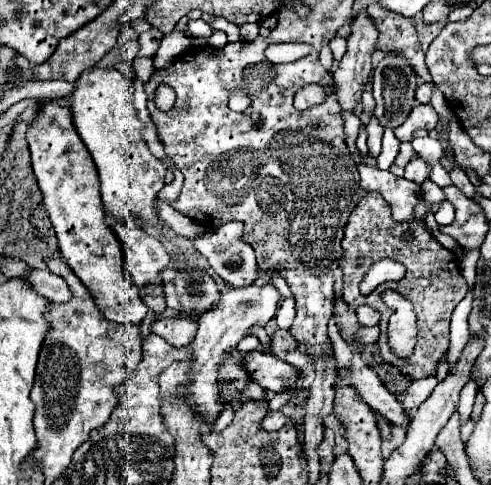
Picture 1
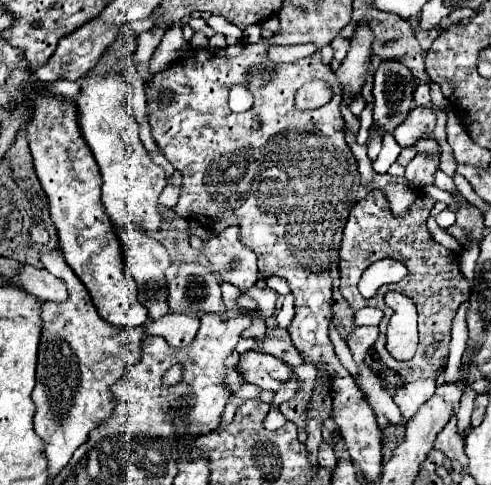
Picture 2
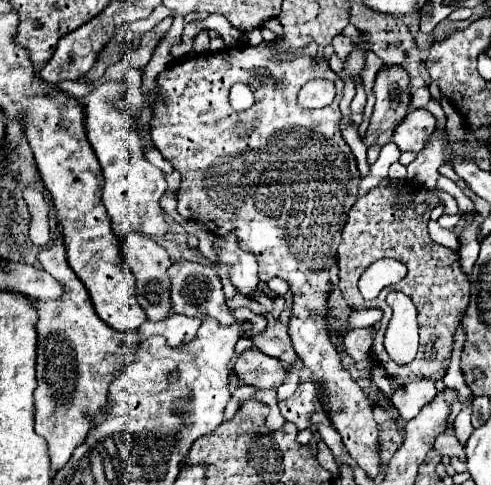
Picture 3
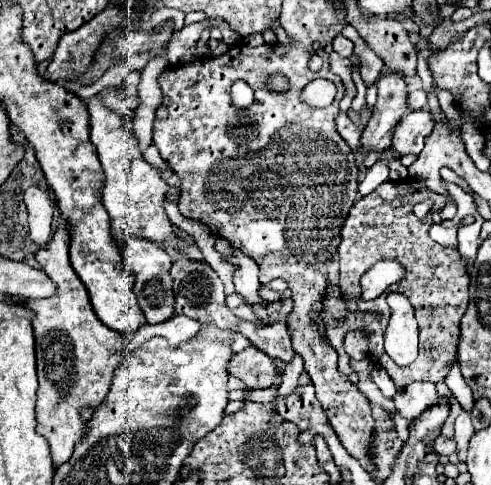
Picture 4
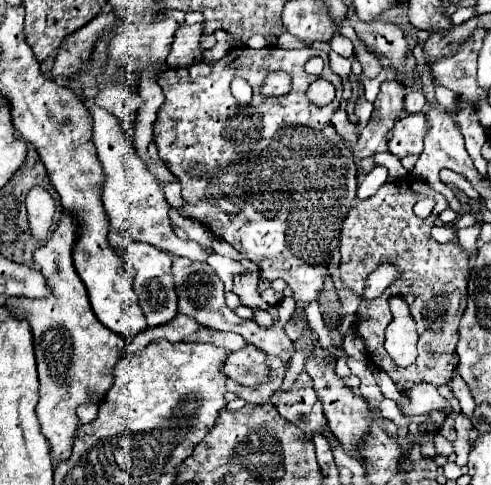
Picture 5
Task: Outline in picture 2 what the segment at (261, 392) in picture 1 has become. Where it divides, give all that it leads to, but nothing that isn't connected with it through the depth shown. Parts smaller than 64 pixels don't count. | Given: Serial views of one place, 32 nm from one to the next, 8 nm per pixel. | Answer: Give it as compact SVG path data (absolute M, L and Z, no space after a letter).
M245 383L235 395L241 400L257 399L260 392L261 389L258 386L251 383Z

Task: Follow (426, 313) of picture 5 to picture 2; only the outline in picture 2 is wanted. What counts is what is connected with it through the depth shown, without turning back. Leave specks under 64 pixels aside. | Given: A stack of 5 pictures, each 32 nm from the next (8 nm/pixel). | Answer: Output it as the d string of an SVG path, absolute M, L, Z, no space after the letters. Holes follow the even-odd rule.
M372 190L364 198L360 198L356 202L356 206L352 208L348 222L344 226L344 238L340 244L340 272L342 272L340 292L354 310L358 310L362 306L374 306L384 312L384 316L378 324L380 336L378 336L374 348L376 348L378 356L382 358L384 366L396 370L406 382L414 382L420 378L436 378L440 374L440 368L444 366L444 362L448 358L450 326L452 326L454 312L460 306L460 302L464 302L470 294L470 284L464 278L464 274L460 272L458 256L452 250L434 242L434 238L430 236L430 232L426 228L426 218L430 216L432 206L434 206L434 202L430 202L430 198L420 196L416 200L416 204L412 206L412 216L394 218L384 194L380 190ZM382 258L394 258L394 260L402 262L408 268L408 272L412 272L412 274L408 274L402 282L382 286L374 298L366 300L358 292L358 280L370 264L374 264L376 260L382 260ZM388 290L396 290L396 292L408 296L416 304L416 310L418 310L420 342L418 342L416 356L408 362L398 362L386 350L386 324L390 318L390 308L384 304L384 294Z

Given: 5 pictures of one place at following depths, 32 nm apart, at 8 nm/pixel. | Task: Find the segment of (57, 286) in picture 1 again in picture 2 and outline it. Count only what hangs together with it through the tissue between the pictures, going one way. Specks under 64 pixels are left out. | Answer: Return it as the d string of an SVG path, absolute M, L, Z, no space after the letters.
M24 266L18 276L10 278L26 292L38 296L40 300L52 300L52 302L64 302L68 298L68 288L64 280L52 276L48 270L38 270L34 266Z

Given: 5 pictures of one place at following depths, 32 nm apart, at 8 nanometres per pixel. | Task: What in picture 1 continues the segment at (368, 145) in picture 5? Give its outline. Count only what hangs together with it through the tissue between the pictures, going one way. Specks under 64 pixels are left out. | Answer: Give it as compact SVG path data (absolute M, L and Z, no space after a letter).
M388 52L374 68L372 82L376 118L384 128L400 126L416 104L414 94L418 88L418 74L400 52Z

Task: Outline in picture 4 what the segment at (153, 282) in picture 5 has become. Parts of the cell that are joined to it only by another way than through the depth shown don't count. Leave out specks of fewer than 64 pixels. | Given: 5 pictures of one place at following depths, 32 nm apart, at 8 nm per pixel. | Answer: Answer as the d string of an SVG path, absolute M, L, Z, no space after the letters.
M130 238L126 242L126 246L122 248L122 258L134 268L134 276L136 276L136 296L138 296L138 304L146 314L146 320L150 324L158 324L168 320L174 314L174 294L172 294L172 278L168 274L172 260L168 256L168 252L164 248L160 248L158 244L152 244L150 240L138 240L138 238Z

